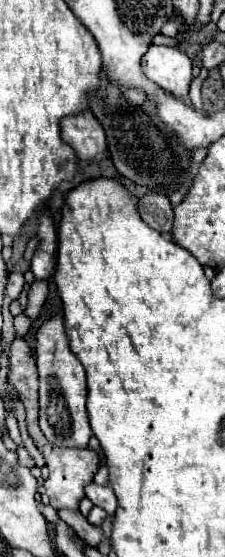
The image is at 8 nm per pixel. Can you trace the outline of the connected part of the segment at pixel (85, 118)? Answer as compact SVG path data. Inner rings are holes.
M91 110L63 118L61 138L77 152L81 162L93 162L107 154L105 130Z

